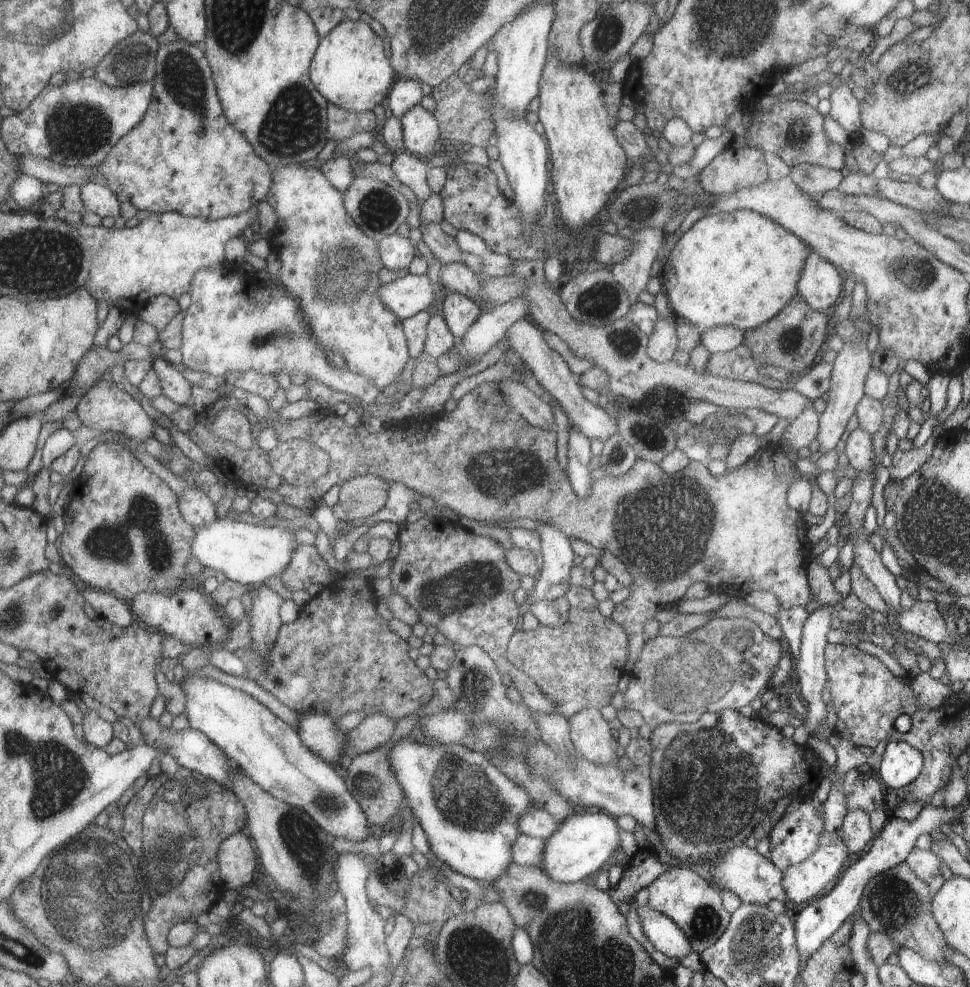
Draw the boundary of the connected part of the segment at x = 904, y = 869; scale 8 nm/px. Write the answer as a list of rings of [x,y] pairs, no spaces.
[[[902,862],[869,881],[861,899],[859,912],[874,933],[888,934],[896,948],[911,949],[927,960],[948,963],[944,957],[948,946],[935,920],[932,902],[928,882],[914,873],[906,862]]]

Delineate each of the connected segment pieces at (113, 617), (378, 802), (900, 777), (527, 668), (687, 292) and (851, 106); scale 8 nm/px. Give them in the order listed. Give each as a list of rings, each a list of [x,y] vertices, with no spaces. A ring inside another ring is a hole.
[[[84,585],[82,587],[84,587],[84,590],[81,594],[88,596],[88,603],[92,606],[95,614],[108,616],[110,622],[122,628],[127,628],[134,622],[134,616],[127,602],[123,602],[105,591],[97,591]]]
[[[392,738],[388,743],[360,754],[348,768],[342,772],[347,774],[347,787],[355,795],[355,799],[362,805],[363,811],[367,815],[367,820],[371,826],[382,826],[386,828],[386,824],[401,812],[405,805],[405,796],[400,788],[400,783],[396,780],[392,766],[389,762],[390,752],[393,747],[400,743],[401,740]]]
[[[904,741],[889,742],[882,754],[878,775],[886,788],[904,789],[922,772],[924,756]]]
[[[571,586],[564,595],[569,600],[568,621],[560,627],[539,625],[536,630],[517,631],[506,658],[522,670],[566,719],[584,708],[604,708],[616,694],[616,684],[624,674],[626,629],[598,610],[599,599],[591,589]]]
[[[748,209],[716,213],[698,219],[680,236],[658,277],[675,318],[694,324],[701,331],[728,325],[748,332],[774,318],[799,295],[800,275],[810,251],[800,237],[767,216]]]
[[[840,84],[831,92],[829,100],[831,102],[829,115],[844,129],[848,129],[851,135],[856,134],[860,125],[859,102],[851,89],[845,84]]]

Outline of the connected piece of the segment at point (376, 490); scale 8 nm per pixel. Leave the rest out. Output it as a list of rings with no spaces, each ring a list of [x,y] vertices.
[[[361,474],[340,484],[340,500],[332,507],[335,518],[352,524],[353,520],[372,517],[388,501],[390,482],[381,475]]]

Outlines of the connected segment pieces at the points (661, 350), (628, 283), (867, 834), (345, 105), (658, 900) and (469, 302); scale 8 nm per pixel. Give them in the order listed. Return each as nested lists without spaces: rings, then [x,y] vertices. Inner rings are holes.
[[[658,316],[647,344],[648,356],[659,363],[670,361],[679,348],[677,324],[673,316]]]
[[[660,228],[636,229],[628,240],[634,242],[634,250],[624,260],[611,265],[609,270],[627,290],[631,304],[635,304],[651,278],[650,270],[664,246],[666,232]]]
[[[850,810],[843,823],[843,839],[851,854],[862,853],[874,839],[870,816],[864,810]]]
[[[345,19],[319,44],[311,64],[311,80],[330,104],[346,111],[362,113],[372,111],[389,96],[394,85],[394,70],[390,66],[382,38],[359,20]]]
[[[670,867],[647,889],[650,893],[648,903],[683,930],[695,952],[702,953],[713,946],[727,930],[730,914],[722,906],[720,891],[688,867]]]
[[[446,292],[446,298],[442,304],[442,314],[456,340],[462,338],[483,313],[471,297],[458,292]]]

